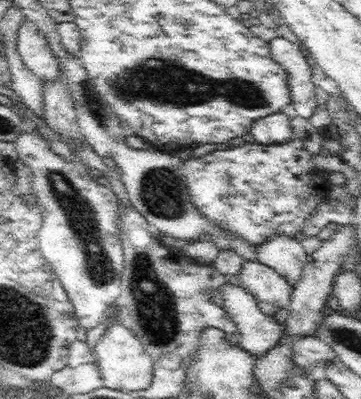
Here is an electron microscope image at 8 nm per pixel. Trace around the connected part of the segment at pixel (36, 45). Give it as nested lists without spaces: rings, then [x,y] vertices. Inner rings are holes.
[[[24,19],[18,29],[17,52],[22,62],[34,75],[44,80],[56,80],[62,66],[35,22]]]

